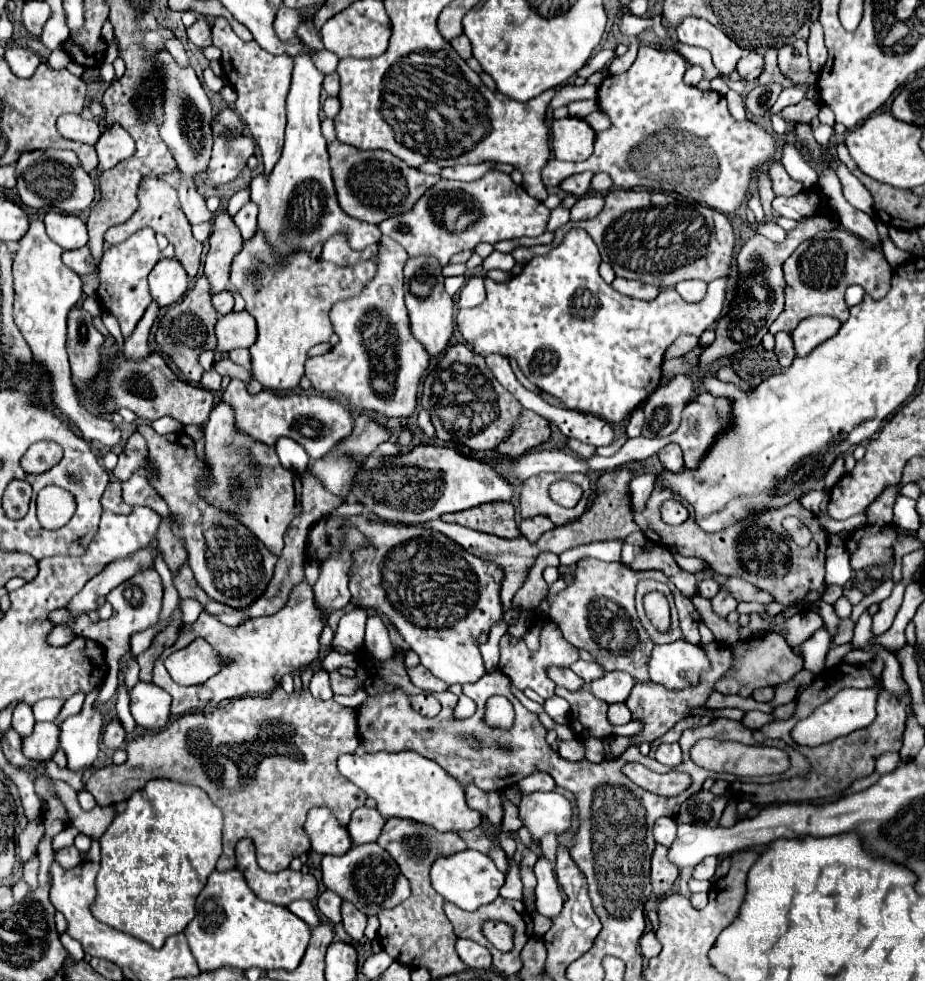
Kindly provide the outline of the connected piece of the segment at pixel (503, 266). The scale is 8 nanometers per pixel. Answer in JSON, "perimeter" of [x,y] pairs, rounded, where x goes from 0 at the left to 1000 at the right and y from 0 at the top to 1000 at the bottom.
{"perimeter":[[[532,258],[530,262],[525,262],[523,264],[523,268],[521,268],[521,272],[523,272],[523,276],[530,276],[530,274],[541,274],[541,276],[551,276],[554,272],[558,270],[558,266],[556,266],[556,262],[549,258]]]}

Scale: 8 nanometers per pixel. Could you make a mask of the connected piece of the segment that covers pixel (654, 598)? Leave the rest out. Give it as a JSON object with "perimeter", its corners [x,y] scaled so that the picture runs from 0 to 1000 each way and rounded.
{"perimeter":[[[711,602],[701,604],[696,609],[696,621],[698,621],[703,635],[711,643],[716,643],[716,645],[724,643],[724,619],[722,619],[722,613],[716,604],[711,604]]]}

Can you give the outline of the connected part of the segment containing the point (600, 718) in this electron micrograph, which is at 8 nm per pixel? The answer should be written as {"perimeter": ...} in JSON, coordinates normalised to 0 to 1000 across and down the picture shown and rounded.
{"perimeter":[[[601,700],[601,708],[610,710],[616,717],[616,727],[618,727],[618,743],[623,751],[636,753],[636,751],[646,751],[655,753],[662,749],[685,749],[694,743],[692,735],[681,735],[677,739],[662,739],[655,733],[655,717],[644,713],[636,700],[627,700],[625,704],[614,704],[610,700]]]}

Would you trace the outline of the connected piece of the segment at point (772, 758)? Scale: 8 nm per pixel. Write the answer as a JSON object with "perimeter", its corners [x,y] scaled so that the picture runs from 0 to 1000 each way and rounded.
{"perimeter":[[[759,753],[748,761],[748,776],[768,786],[783,786],[798,792],[815,792],[815,790],[835,790],[848,788],[854,782],[852,770],[837,761],[811,761],[800,757],[783,757],[776,753]]]}

